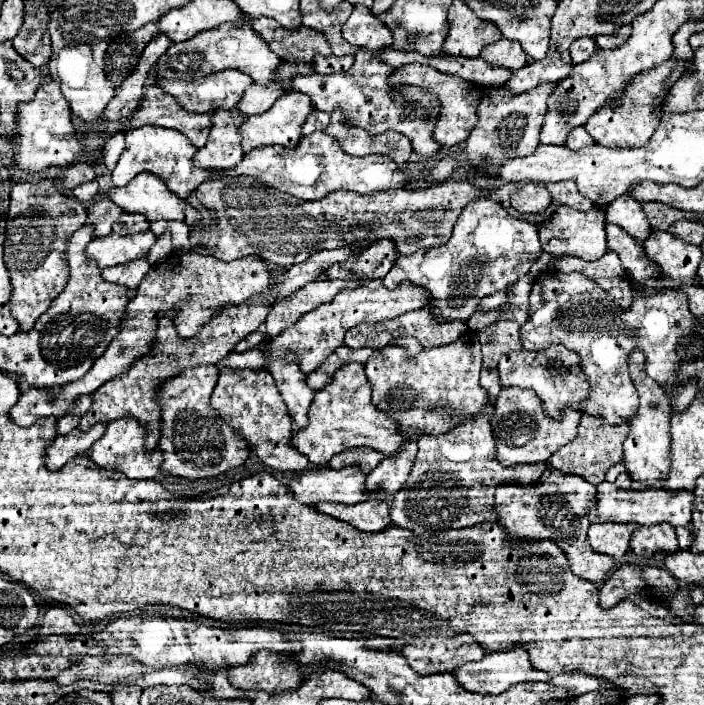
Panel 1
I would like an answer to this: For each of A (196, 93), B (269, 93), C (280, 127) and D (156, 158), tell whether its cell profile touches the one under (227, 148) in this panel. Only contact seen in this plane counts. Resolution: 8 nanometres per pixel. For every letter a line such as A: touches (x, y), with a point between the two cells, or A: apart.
A: touches (223, 109)
B: touches (241, 111)
C: touches (240, 135)
D: touches (204, 168)

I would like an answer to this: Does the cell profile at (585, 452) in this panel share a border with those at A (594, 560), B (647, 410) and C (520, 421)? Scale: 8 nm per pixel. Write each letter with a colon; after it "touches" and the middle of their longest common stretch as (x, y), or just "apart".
A: touches (576, 474)
B: touches (624, 441)
C: touches (571, 440)

